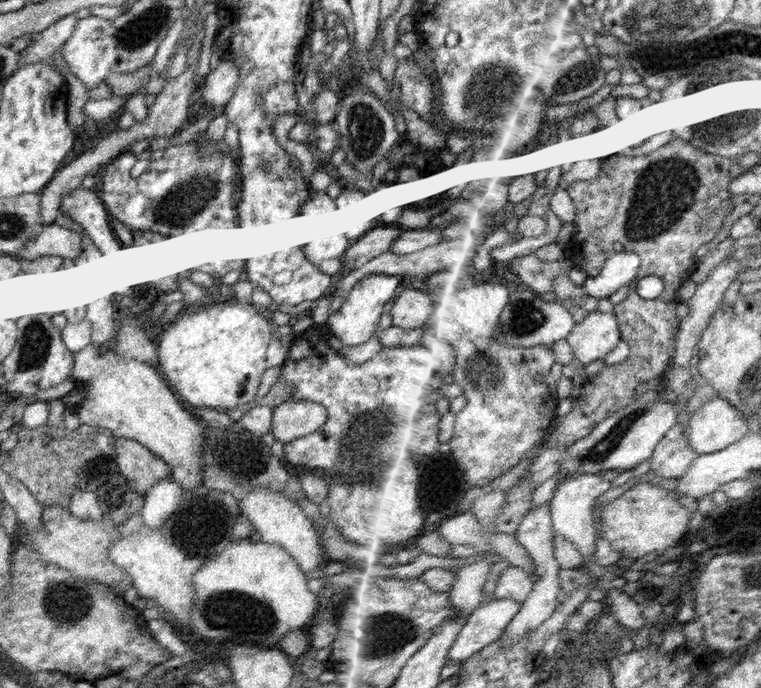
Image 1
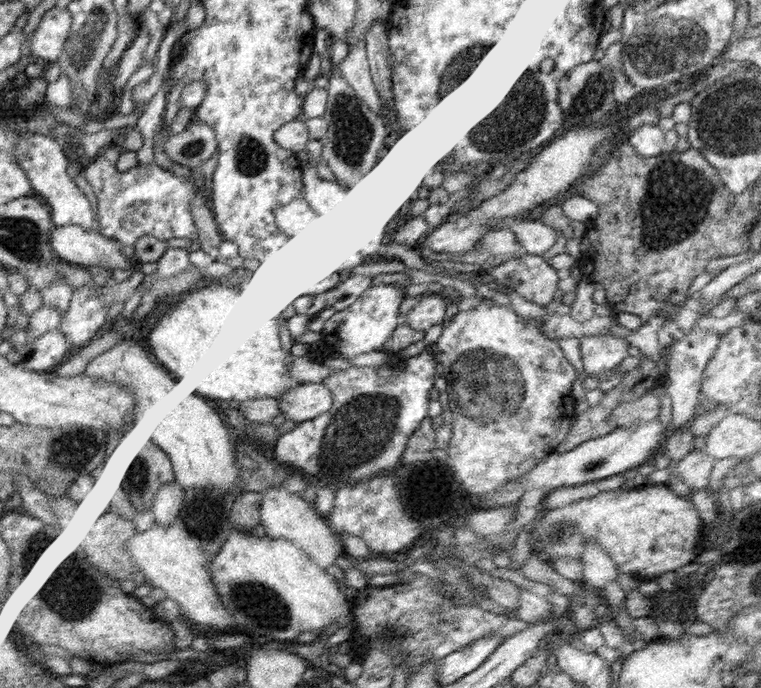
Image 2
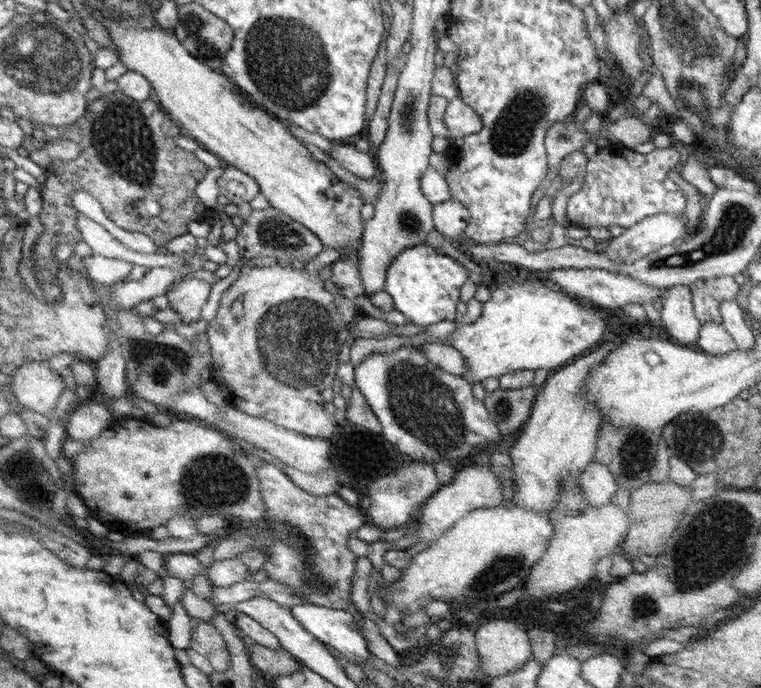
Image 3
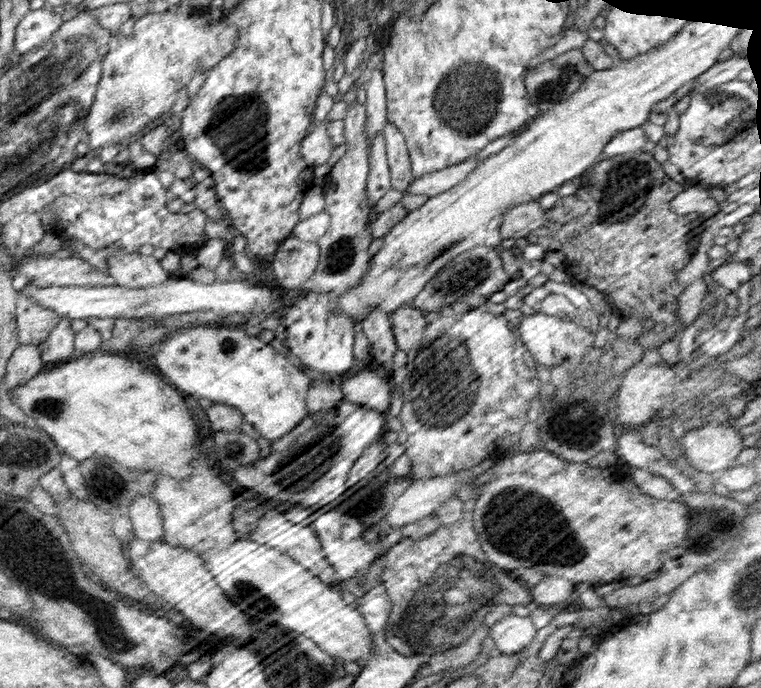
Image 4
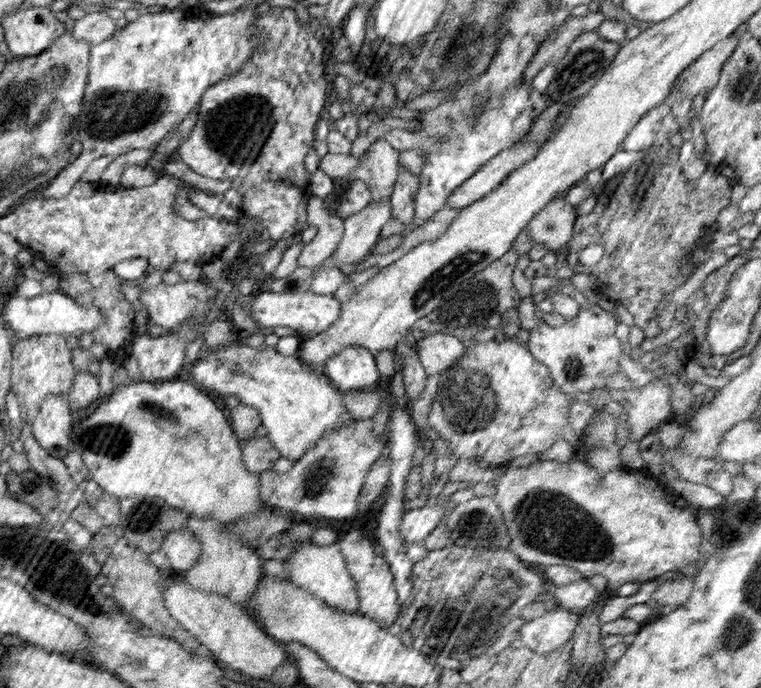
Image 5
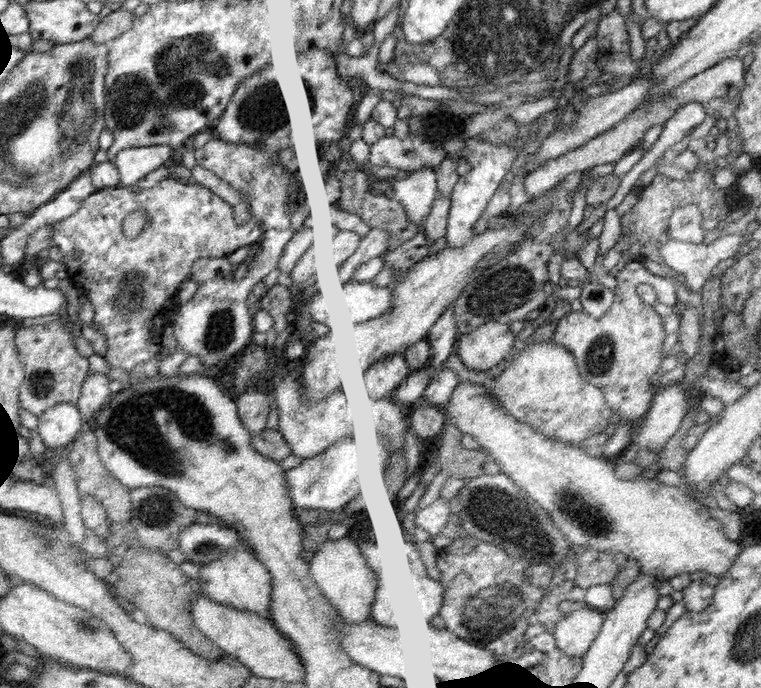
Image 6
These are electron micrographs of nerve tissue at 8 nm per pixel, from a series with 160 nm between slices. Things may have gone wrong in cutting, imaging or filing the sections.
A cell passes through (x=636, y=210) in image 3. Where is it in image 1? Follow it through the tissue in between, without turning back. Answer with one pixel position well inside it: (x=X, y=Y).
(x=189, y=196)

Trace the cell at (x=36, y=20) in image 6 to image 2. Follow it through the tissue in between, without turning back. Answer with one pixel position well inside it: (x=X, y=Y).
(x=49, y=38)

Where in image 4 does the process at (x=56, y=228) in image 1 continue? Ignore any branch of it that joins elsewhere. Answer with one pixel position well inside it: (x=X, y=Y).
(x=131, y=271)

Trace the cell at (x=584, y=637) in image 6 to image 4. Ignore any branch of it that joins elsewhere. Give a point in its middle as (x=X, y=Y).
(x=513, y=634)

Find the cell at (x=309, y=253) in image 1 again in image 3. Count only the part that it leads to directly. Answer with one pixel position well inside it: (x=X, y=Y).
(x=449, y=220)

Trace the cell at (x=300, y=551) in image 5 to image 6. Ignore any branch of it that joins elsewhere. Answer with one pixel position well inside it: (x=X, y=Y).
(x=338, y=568)

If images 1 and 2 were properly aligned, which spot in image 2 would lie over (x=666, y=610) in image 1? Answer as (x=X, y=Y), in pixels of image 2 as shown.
(x=675, y=620)

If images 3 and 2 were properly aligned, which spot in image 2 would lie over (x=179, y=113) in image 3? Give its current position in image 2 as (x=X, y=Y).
(x=611, y=168)

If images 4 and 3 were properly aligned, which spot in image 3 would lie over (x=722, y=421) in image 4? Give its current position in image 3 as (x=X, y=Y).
(x=19, y=364)

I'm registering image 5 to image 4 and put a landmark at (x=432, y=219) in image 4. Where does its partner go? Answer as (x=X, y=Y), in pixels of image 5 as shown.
(x=443, y=234)

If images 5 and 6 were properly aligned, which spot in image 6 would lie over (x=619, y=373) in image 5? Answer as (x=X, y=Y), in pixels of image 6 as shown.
(x=654, y=358)

